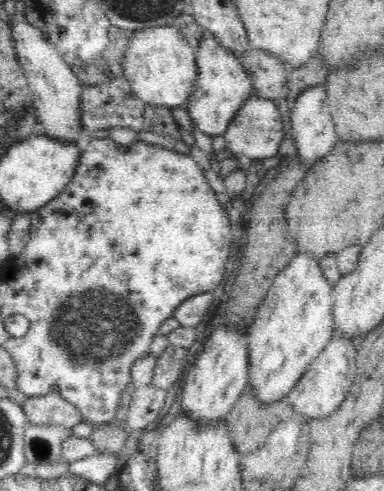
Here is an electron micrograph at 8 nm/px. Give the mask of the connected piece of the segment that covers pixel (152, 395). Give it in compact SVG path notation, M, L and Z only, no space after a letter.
M144 385L135 389L128 408L128 416L125 418L125 426L136 430L146 428L150 422L156 422L156 418L162 416L166 396L167 391L154 385Z

